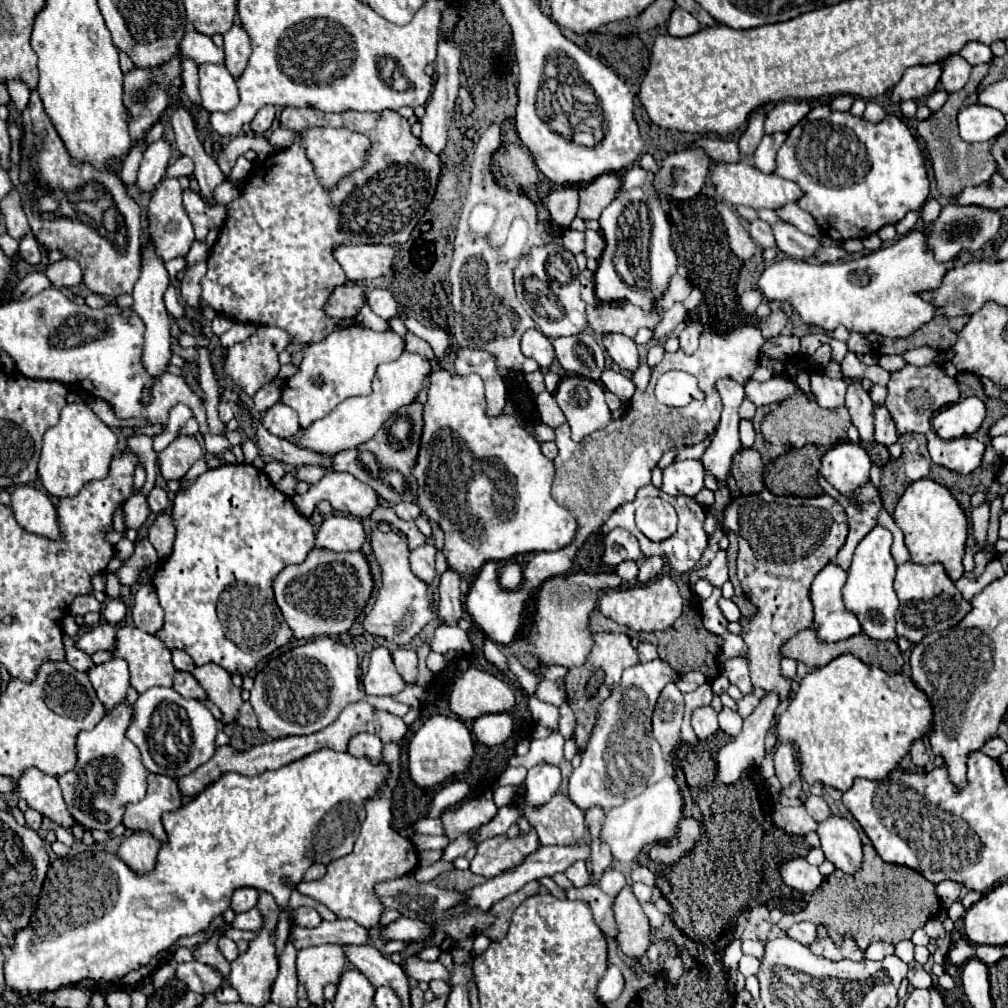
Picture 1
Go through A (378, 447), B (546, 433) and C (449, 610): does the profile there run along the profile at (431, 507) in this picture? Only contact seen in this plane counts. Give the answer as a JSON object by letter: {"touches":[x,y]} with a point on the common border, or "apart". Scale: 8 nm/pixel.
{"A":{"touches":[417,455]},"B":{"touches":[535,438]},"C":{"touches":[456,570]}}

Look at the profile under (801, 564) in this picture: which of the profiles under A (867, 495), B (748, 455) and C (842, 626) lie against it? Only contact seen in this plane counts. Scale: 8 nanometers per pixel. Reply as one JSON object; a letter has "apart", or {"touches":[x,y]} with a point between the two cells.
{"A":{"touches":[846,520]},"B":{"touches":[752,493]},"C":{"touches":[809,596]}}

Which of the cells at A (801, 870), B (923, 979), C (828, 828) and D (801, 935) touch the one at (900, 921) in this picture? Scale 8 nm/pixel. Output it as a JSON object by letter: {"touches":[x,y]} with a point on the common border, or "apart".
{"A":{"touches":[818,887]},"B":"apart","C":{"touches":[858,869]},"D":{"touches":[802,921]}}

